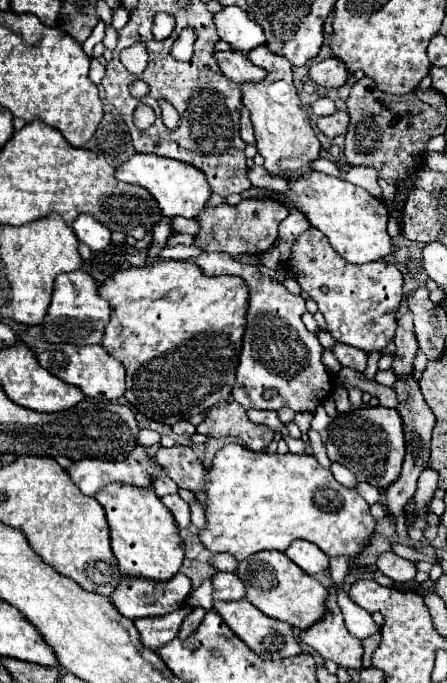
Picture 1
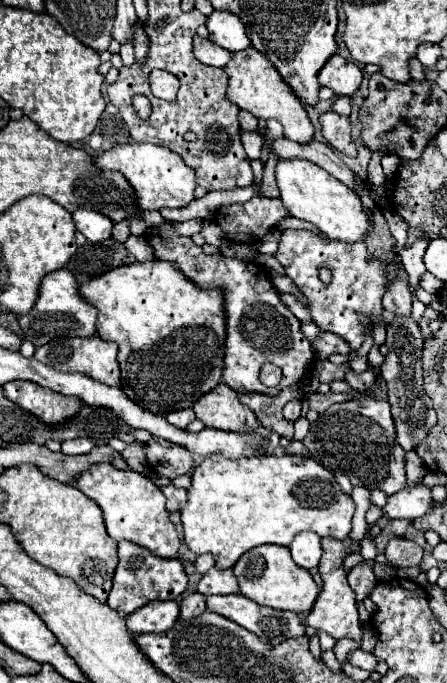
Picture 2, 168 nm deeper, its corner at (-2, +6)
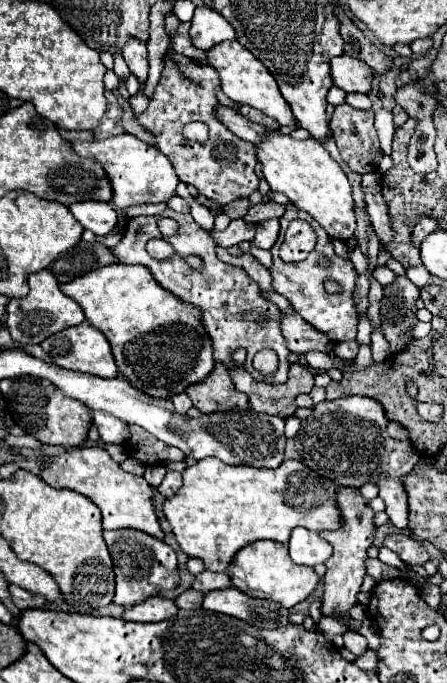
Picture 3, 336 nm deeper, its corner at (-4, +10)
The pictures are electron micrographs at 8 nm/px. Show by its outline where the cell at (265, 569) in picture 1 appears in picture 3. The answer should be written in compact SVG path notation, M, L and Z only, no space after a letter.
M256 540L238 550L230 562L230 568L226 568L226 574L230 576L232 586L242 590L244 594L252 598L274 600L284 608L292 608L304 598L308 598L318 584L318 574L314 572L314 568L292 562L286 552L286 546L270 540Z

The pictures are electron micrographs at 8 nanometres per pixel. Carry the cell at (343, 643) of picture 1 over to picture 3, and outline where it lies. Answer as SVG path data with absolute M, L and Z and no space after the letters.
M340 486L336 492L336 506L340 510L342 526L338 530L324 530L320 536L328 540L334 546L334 554L330 560L326 560L326 574L324 574L324 602L322 612L324 614L346 614L356 604L356 594L360 592L362 580L366 576L366 550L374 542L374 512L368 506L368 500L362 498L358 488L346 488Z

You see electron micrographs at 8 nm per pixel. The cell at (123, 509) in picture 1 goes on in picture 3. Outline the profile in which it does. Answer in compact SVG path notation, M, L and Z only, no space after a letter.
M88 446L88 448L74 448L60 452L56 456L36 456L42 462L40 478L56 488L56 490L74 490L86 498L90 498L102 512L102 528L104 530L118 530L118 528L134 528L142 530L150 536L164 538L164 532L158 524L154 506L152 506L152 486L142 478L128 474L120 468L118 462L114 462L108 452L100 446Z

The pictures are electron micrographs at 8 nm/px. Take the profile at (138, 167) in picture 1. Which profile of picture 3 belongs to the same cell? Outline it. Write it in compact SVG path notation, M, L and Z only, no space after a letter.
M130 134L110 136L104 140L92 140L92 142L72 142L70 144L78 156L94 158L102 164L106 170L106 176L112 186L112 198L110 204L116 210L124 210L128 206L138 204L158 204L162 200L170 200L176 194L178 176L170 164L170 160L154 146L148 146L146 142L138 140Z

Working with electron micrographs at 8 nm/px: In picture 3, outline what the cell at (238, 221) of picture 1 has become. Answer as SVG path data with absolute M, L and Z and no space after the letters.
M274 202L256 204L256 206L248 208L248 214L244 216L244 220L248 224L260 224L260 222L270 220L270 218L280 218L284 214L284 210L286 210L286 206L280 206L280 204L274 204Z

